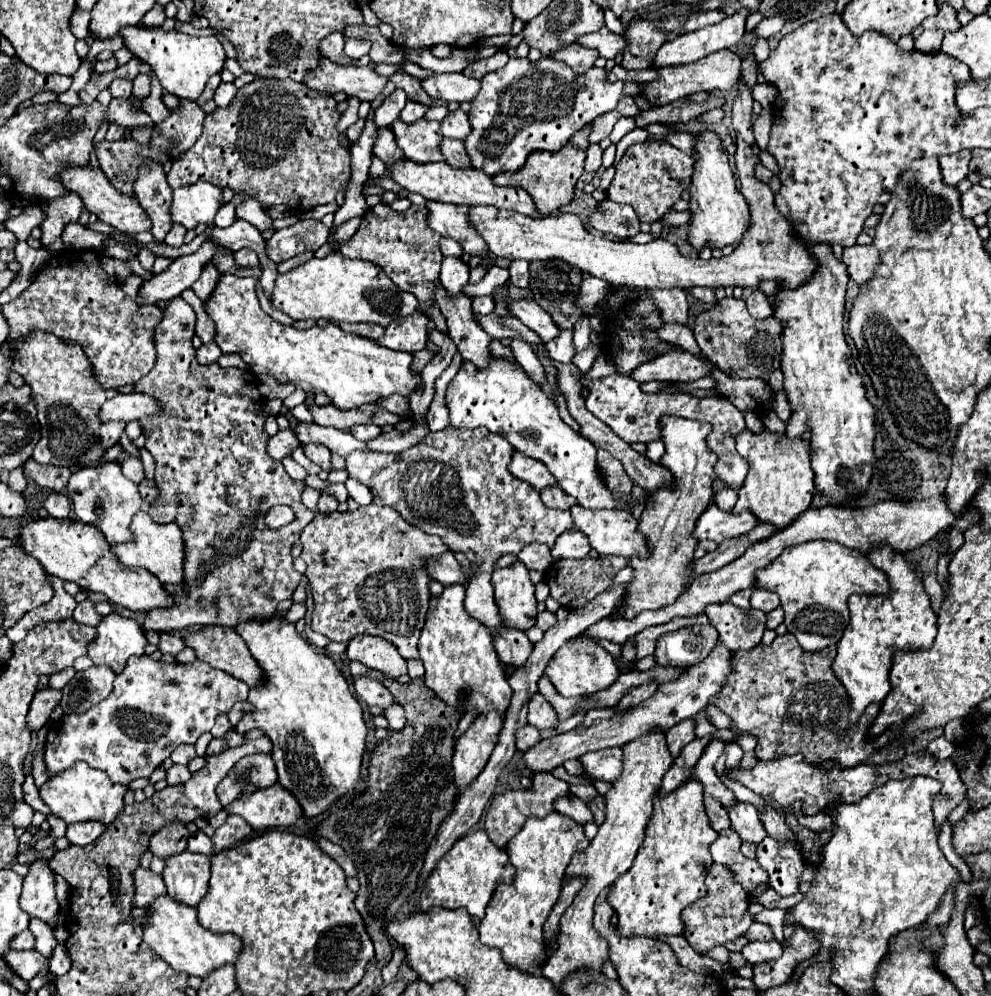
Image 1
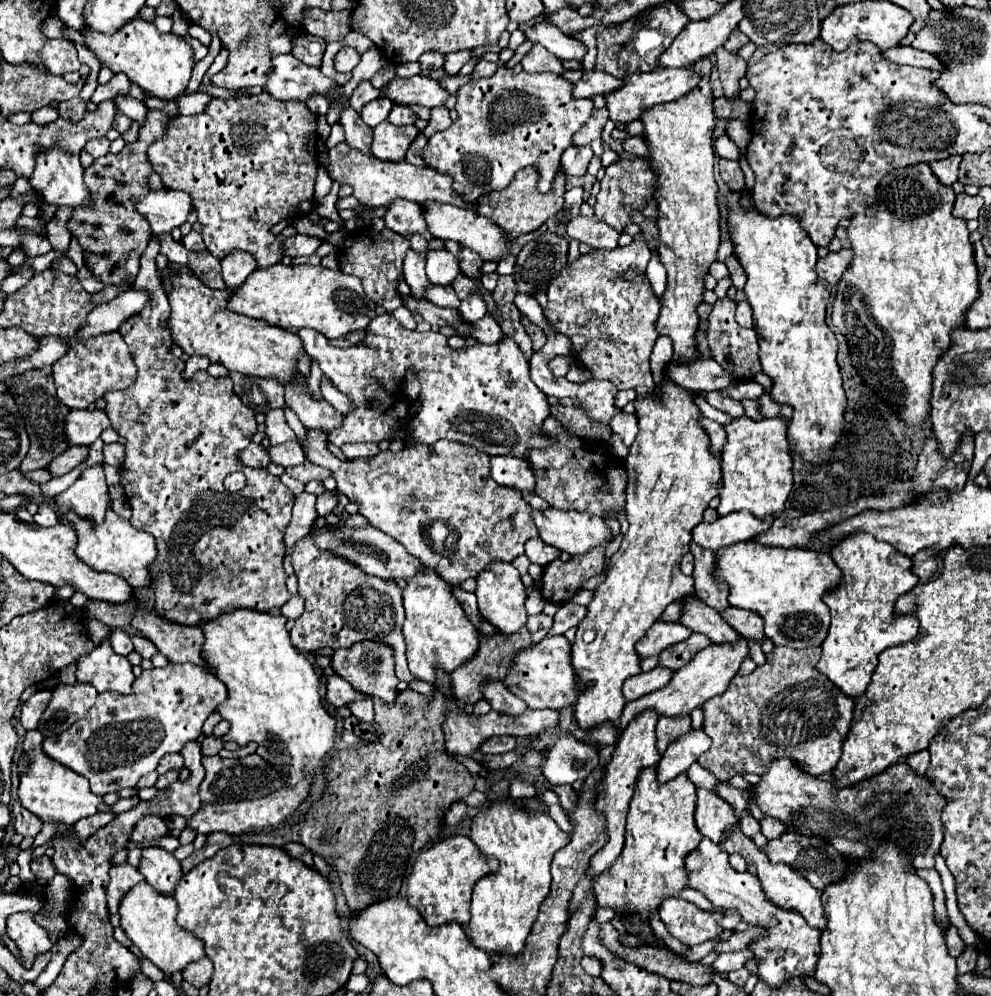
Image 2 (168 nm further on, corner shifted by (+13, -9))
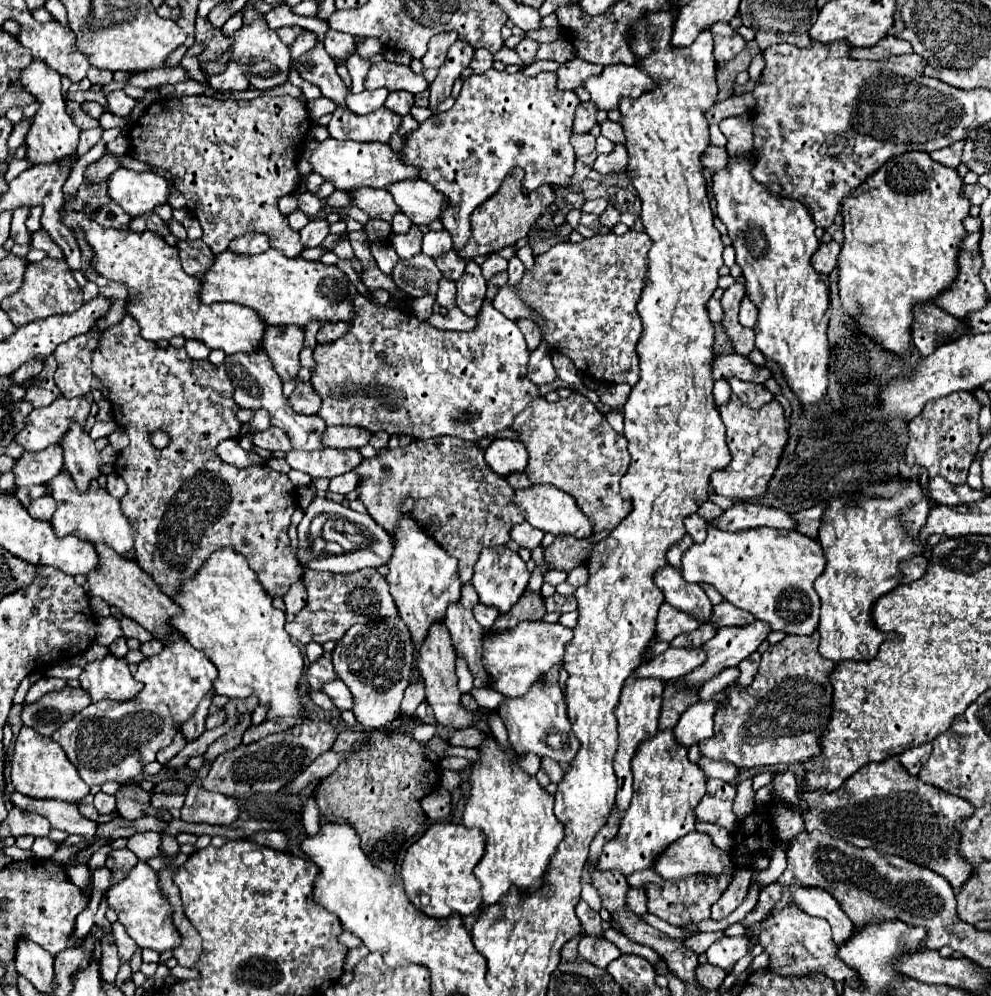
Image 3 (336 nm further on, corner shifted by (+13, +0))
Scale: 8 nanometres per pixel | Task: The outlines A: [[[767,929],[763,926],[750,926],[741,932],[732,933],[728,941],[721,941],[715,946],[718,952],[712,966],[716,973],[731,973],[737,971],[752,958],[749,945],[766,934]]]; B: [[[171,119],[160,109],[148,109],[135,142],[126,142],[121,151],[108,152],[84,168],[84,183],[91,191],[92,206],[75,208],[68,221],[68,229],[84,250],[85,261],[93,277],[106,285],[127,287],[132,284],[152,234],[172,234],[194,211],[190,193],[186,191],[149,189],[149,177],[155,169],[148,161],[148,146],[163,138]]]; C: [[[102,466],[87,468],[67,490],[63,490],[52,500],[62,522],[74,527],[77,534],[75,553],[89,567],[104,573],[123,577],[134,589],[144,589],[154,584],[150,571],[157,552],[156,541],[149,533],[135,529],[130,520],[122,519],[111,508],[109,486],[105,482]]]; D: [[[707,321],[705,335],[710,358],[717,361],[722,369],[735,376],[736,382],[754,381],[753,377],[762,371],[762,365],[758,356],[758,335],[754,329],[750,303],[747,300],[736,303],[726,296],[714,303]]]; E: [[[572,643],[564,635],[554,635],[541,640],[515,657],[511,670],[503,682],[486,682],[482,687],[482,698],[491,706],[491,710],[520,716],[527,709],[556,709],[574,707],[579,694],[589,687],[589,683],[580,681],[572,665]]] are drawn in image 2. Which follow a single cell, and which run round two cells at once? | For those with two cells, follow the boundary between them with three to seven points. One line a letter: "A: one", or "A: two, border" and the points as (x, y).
A: two, border (748, 948), (737, 951), (723, 951), (718, 954)
B: two, border (149, 190), (135, 202), (135, 209), (147, 221), (152, 233)
C: two, border (110, 508), (99, 523), (90, 522), (72, 512), (66, 512), (61, 515)
D: two, border (737, 303), (735, 308), (736, 321), (741, 326), (753, 328)
E: two, border (503, 682), (516, 695), (528, 707)

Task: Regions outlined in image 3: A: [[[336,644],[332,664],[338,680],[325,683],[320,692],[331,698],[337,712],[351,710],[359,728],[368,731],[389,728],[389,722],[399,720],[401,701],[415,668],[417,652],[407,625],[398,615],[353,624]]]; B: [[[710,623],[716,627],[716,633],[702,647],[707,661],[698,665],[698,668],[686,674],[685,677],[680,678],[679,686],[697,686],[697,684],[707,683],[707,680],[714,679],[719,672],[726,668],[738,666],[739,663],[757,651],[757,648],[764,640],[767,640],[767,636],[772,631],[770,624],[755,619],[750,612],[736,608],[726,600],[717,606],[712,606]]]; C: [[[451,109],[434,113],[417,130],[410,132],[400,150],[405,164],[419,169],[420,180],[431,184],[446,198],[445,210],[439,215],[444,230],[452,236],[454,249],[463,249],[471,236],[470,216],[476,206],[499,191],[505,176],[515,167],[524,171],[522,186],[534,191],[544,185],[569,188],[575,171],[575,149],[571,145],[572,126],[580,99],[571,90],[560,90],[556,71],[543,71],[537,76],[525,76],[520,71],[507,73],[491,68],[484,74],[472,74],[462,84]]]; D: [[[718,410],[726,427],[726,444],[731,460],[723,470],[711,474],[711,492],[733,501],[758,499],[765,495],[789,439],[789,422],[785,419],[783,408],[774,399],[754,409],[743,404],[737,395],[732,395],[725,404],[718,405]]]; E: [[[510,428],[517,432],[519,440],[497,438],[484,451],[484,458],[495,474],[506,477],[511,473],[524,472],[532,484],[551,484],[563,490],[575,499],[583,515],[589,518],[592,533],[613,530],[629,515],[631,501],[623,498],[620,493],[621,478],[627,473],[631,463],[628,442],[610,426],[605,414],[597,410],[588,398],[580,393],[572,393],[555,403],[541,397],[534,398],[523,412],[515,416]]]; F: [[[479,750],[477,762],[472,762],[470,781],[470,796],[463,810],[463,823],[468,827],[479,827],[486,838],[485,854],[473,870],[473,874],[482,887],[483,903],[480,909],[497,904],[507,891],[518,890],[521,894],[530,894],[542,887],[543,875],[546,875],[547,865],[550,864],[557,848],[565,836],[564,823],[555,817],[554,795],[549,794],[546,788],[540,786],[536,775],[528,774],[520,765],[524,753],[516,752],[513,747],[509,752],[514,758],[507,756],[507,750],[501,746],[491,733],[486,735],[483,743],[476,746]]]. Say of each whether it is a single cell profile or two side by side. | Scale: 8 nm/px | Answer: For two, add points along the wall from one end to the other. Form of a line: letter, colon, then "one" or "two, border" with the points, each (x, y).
A: two, border (338, 679), (346, 686), (352, 696), (351, 710)
B: two, border (756, 619), (742, 626), (721, 626), (716, 629)
C: one
D: one
E: two, border (518, 440), (524, 445), (528, 454), (524, 471)
F: one

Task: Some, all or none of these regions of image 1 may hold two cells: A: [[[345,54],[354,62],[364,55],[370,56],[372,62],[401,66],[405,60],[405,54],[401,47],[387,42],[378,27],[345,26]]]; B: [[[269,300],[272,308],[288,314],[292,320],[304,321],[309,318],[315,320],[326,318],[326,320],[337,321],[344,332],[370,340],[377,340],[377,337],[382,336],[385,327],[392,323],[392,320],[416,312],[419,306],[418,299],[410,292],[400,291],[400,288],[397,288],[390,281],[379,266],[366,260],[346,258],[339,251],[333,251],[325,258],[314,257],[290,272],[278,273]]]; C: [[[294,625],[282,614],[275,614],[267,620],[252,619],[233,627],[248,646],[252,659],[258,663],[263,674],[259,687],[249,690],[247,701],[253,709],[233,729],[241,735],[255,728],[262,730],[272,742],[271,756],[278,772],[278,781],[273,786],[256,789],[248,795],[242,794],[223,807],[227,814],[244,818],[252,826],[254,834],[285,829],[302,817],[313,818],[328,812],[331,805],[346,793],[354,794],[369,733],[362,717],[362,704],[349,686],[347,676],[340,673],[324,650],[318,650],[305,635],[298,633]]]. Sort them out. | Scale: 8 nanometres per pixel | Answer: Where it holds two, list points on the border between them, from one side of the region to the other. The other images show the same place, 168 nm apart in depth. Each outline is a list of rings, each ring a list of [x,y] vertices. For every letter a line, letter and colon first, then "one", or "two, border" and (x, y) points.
A: two, border (345, 39), (348, 37), (367, 39), (370, 43), (368, 54)
B: two, border (338, 324), (340, 322), (371, 322), (384, 327)
C: two, border (277, 783), (282, 785), (299, 803), (303, 816)

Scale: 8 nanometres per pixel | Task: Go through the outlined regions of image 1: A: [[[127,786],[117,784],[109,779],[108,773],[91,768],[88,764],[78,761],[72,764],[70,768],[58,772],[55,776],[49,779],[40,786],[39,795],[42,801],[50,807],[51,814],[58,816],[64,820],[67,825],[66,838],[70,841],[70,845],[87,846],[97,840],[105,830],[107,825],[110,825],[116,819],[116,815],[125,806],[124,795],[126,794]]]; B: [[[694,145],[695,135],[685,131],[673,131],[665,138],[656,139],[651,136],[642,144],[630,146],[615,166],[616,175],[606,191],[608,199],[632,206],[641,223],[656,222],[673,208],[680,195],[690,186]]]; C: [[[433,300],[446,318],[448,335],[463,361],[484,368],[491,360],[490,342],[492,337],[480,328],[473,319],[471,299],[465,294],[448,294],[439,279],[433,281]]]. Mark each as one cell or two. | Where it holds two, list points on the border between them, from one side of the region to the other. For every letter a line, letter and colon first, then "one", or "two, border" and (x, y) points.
A: two, border (67, 825), (87, 820), (101, 821), (106, 825)
B: two, border (664, 139), (678, 148), (692, 157)
C: one

